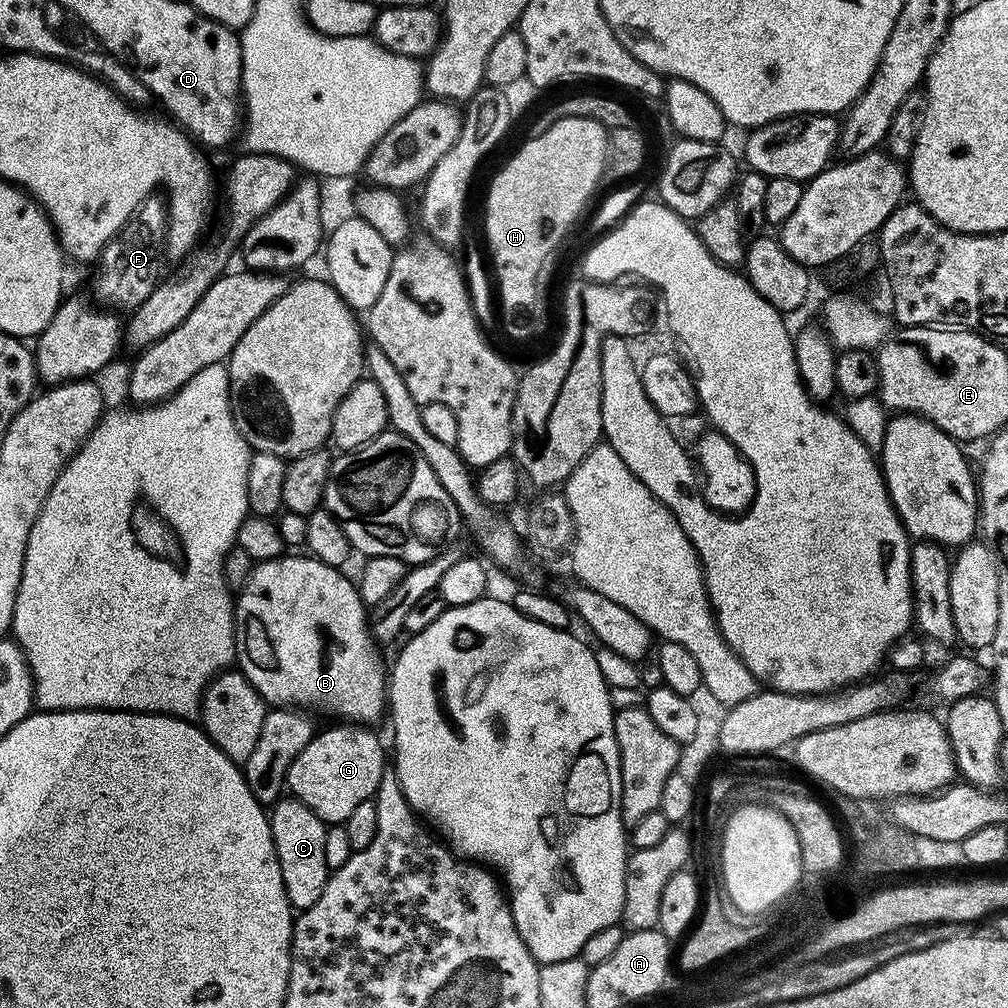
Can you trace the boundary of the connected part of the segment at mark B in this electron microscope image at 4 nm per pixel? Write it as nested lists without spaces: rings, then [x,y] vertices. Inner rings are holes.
[[[285,554],[276,560],[261,560],[253,567],[250,578],[239,589],[238,599],[234,604],[234,619],[236,621],[236,660],[239,671],[244,673],[246,679],[258,690],[258,694],[269,706],[295,706],[301,710],[313,710],[329,712],[332,716],[340,716],[344,722],[363,721],[364,712],[372,708],[372,704],[383,705],[386,700],[386,660],[380,657],[381,649],[372,635],[372,629],[368,626],[369,613],[366,605],[360,597],[360,589],[355,583],[352,584],[343,576],[339,567],[332,567],[313,558],[311,555],[291,556]]]

